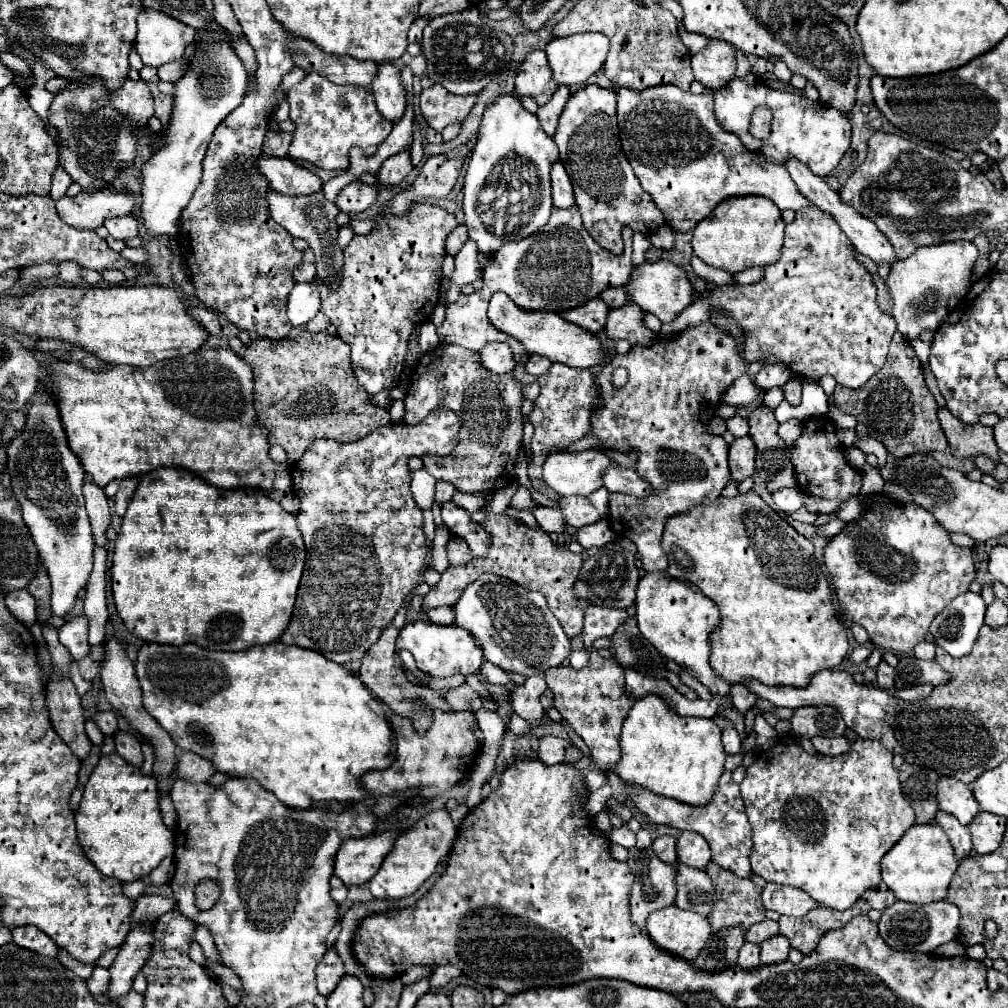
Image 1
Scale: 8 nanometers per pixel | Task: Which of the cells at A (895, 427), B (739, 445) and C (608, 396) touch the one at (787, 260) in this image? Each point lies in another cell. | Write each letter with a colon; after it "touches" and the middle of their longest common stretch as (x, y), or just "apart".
A: touches (875, 373)
B: apart
C: touches (689, 324)

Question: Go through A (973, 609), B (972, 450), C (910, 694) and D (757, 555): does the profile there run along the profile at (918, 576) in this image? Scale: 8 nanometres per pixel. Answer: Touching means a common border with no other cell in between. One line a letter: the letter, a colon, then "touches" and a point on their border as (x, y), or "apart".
A: touches (944, 607)
B: apart
C: apart
D: touches (832, 593)

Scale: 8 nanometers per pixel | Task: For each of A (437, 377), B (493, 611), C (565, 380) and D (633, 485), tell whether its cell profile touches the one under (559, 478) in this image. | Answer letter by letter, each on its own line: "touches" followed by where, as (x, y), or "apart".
A: apart
B: apart
C: touches (543, 481)
D: touches (602, 472)

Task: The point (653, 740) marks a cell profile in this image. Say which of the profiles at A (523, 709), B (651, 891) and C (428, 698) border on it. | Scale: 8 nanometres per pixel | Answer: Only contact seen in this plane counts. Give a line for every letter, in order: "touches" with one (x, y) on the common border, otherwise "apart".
A: apart
B: apart
C: apart

